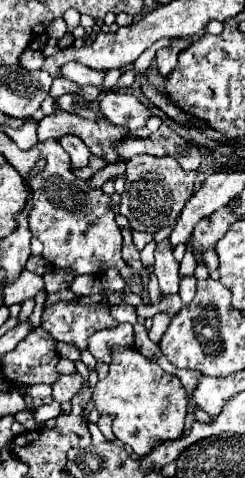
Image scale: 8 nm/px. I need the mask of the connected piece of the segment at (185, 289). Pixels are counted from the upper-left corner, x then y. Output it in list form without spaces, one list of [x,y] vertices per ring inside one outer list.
[[[188,276],[184,280],[180,280],[180,298],[182,298],[182,304],[190,304],[194,300],[194,294],[196,294],[196,278],[194,276]]]

